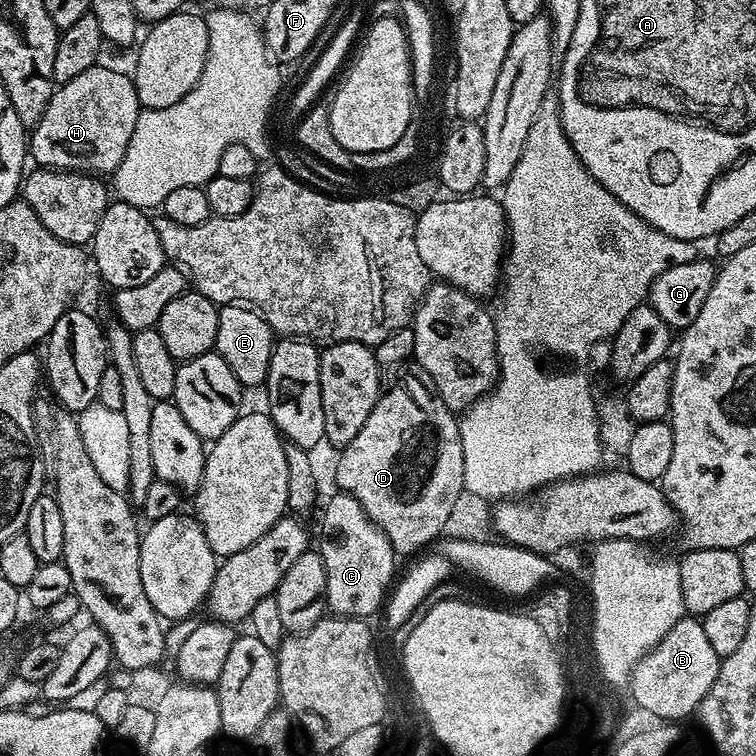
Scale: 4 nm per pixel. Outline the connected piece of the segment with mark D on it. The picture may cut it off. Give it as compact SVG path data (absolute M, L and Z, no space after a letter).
M415 374L416 376L401 375L396 385L392 389L385 391L381 395L380 400L374 406L374 410L370 410L370 418L366 418L366 426L362 426L362 430L358 430L358 435L354 437L354 442L350 442L339 453L340 461L336 464L336 485L335 487L342 492L348 492L354 498L358 498L358 502L362 506L362 510L366 510L366 514L381 528L386 534L386 538L390 538L390 542L394 546L394 550L401 557L408 556L411 552L416 552L419 548L424 548L432 539L439 537L446 523L446 518L453 509L454 502L458 499L458 494L465 490L464 486L464 463L462 462L462 438L460 437L460 426L457 417L446 406L446 402L442 402L442 398L436 393L432 387L432 381L423 374Z

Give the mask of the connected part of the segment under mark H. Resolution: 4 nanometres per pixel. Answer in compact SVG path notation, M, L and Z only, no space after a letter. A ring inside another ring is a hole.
M97 66L82 70L78 78L59 85L35 128L30 132L30 156L42 168L65 172L111 174L122 162L134 122L142 109L131 75L116 68ZM105 172L105 173L104 173Z

